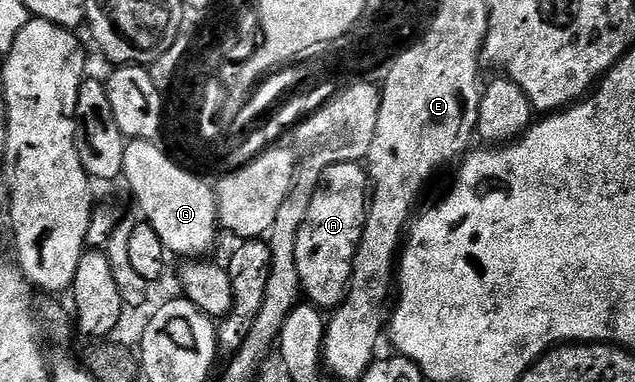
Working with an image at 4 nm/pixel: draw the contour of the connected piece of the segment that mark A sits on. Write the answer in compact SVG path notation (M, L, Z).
M336 163L321 174L311 209L295 241L295 265L299 269L301 290L312 306L335 309L345 299L353 272L353 258L365 228L370 191L367 171L361 163Z

